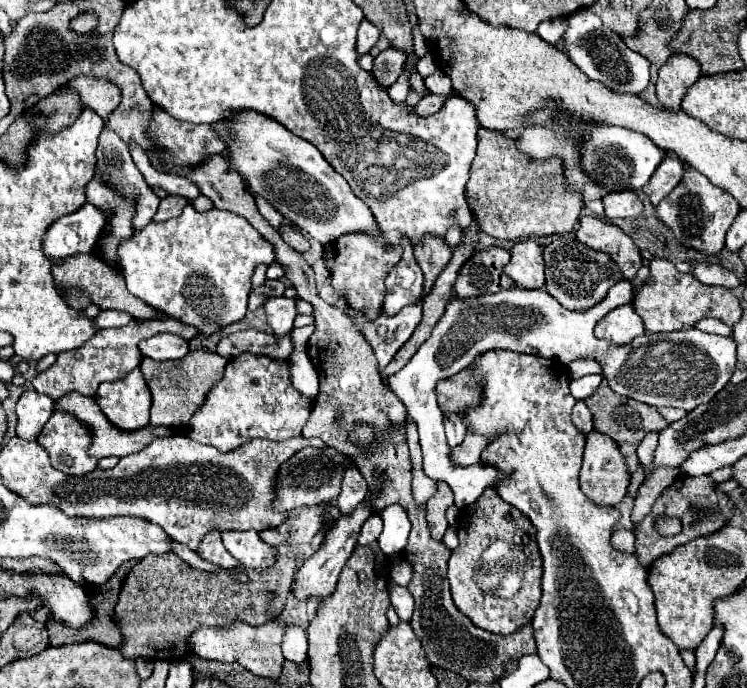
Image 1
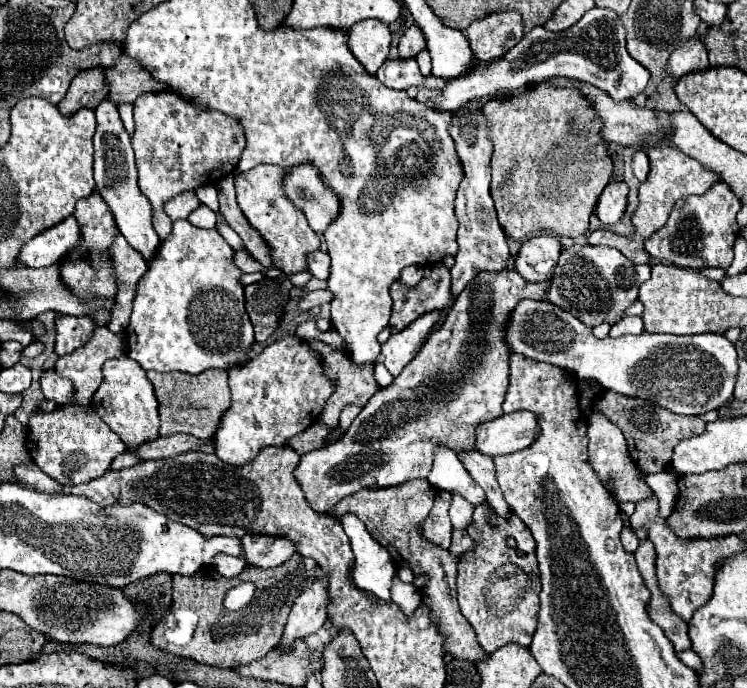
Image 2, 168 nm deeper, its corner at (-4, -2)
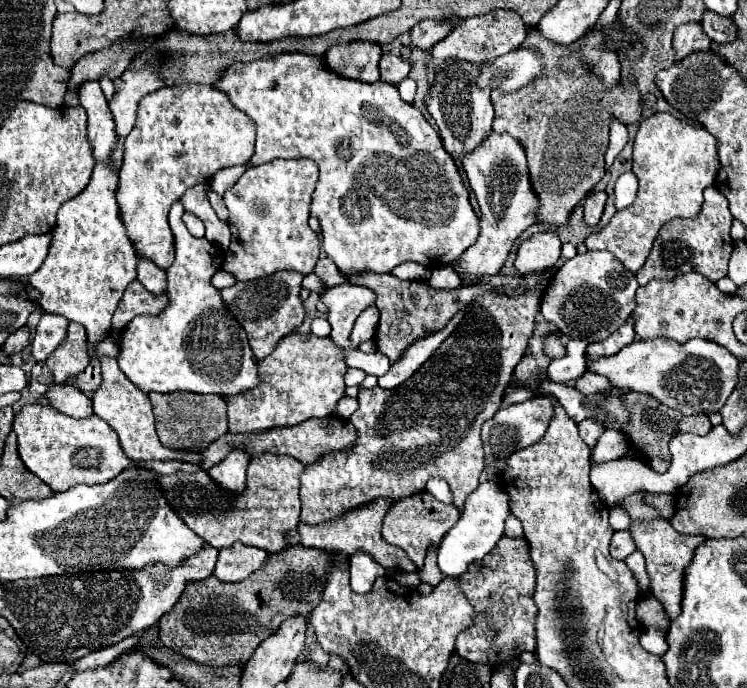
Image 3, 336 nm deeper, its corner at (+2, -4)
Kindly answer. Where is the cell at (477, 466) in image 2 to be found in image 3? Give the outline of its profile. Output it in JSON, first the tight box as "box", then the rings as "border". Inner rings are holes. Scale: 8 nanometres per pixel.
{"box":[506,516,524,538],"border":[[[508,516],[506,520],[506,536],[508,538],[524,538],[524,528],[516,516]]]}

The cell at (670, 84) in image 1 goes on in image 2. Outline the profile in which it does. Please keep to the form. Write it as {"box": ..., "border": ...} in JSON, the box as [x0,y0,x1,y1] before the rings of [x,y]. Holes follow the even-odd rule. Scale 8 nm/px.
{"box":[666,38,708,82],"border":[[[694,38],[694,40],[688,40],[686,44],[678,46],[670,54],[666,74],[672,78],[672,82],[678,82],[682,76],[692,74],[692,72],[702,72],[706,68],[708,68],[708,52],[702,46],[702,42],[698,42],[698,38]]]}

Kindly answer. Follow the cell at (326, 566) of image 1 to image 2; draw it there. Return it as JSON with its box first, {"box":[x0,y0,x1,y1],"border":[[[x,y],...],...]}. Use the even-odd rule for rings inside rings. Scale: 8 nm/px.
{"box":[280,576,328,648],"border":[[[326,576],[314,578],[314,582],[302,590],[302,594],[294,600],[290,610],[284,636],[280,640],[280,648],[290,646],[296,638],[304,638],[316,632],[326,622],[326,606],[328,606],[328,580]]]}

